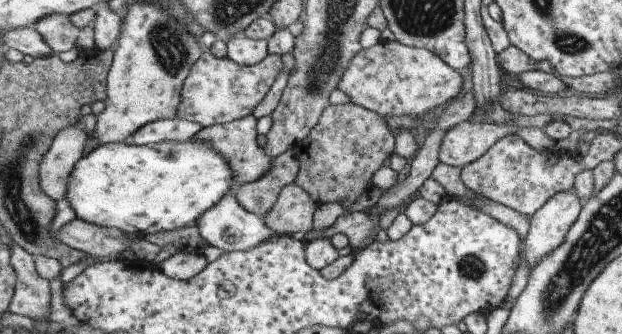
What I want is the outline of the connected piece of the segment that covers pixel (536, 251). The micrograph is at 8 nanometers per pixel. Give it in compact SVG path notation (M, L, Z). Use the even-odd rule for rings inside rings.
M571 188L550 196L530 216L529 230L524 240L529 271L540 258L559 246L580 213L582 203Z

